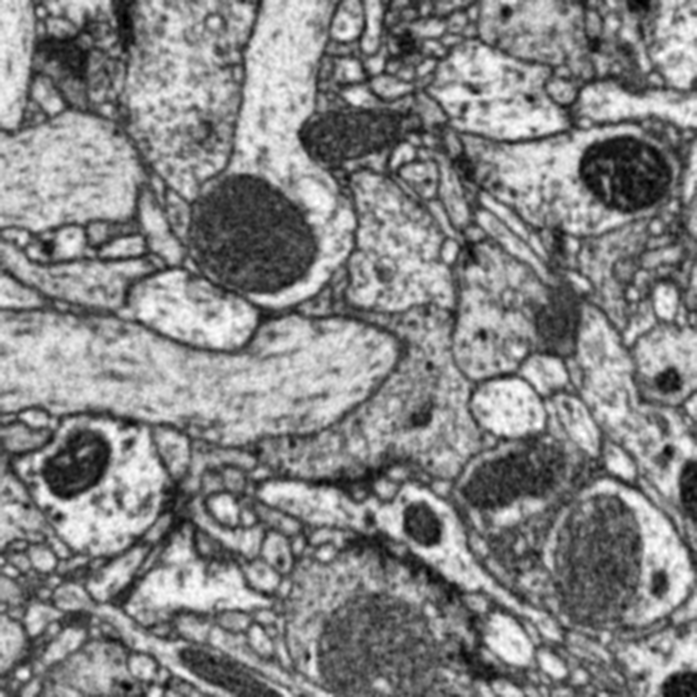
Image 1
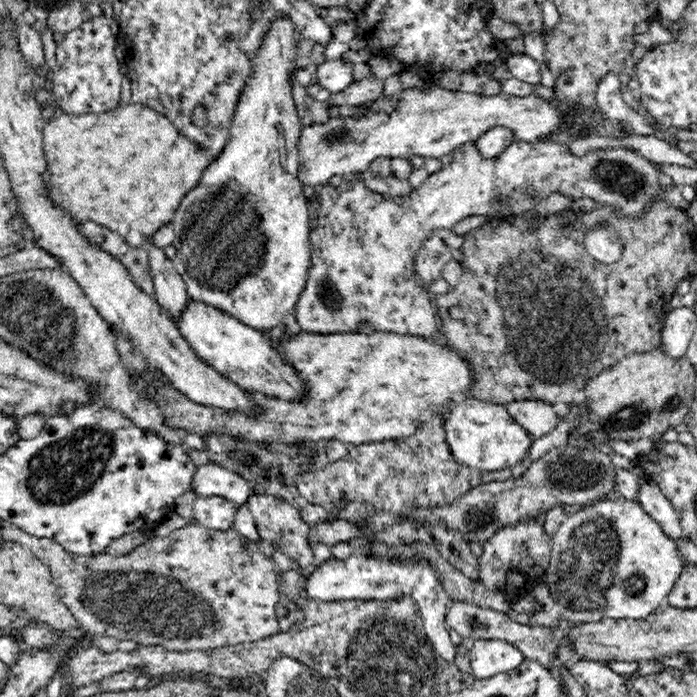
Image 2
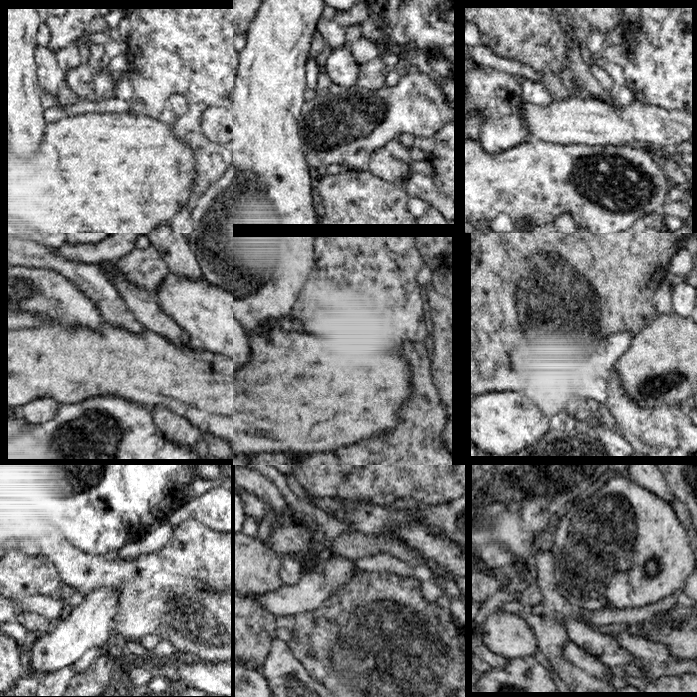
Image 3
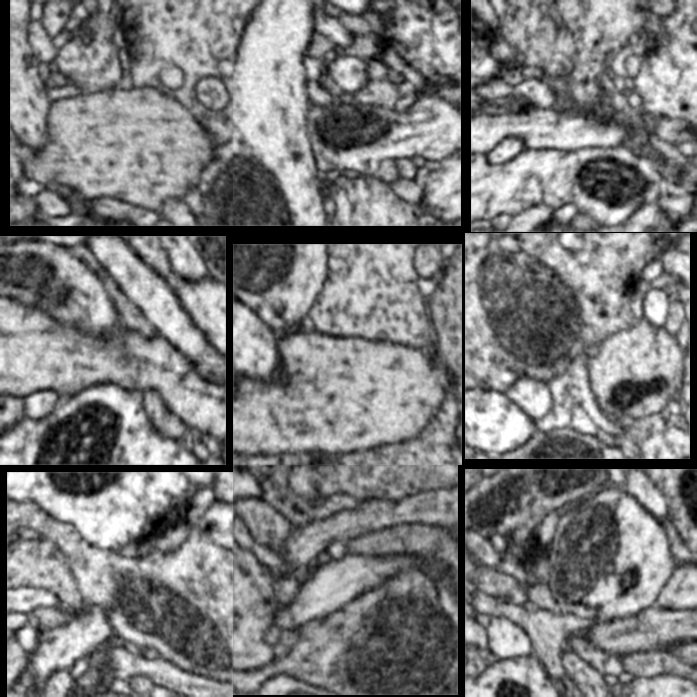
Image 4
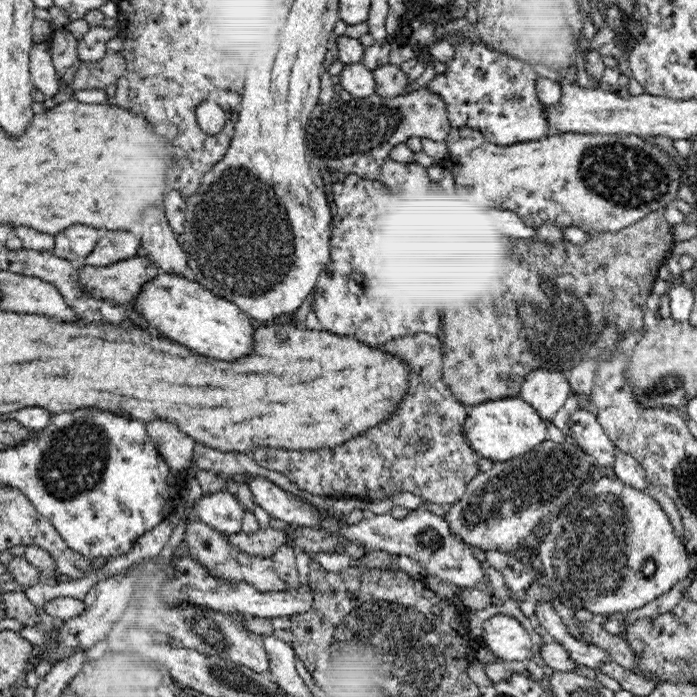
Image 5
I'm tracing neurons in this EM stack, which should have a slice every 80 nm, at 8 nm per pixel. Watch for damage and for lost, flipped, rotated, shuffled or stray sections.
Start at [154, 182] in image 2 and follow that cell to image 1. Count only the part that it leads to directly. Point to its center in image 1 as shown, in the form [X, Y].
[79, 169]

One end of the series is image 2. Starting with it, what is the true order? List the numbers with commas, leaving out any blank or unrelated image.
2, 4, 3, 5, 1

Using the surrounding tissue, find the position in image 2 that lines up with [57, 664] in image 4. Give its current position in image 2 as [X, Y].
[37, 677]

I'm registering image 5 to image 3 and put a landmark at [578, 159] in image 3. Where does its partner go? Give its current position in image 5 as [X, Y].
[584, 152]

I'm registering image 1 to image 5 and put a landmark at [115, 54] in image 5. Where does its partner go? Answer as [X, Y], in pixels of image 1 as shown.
[115, 68]

